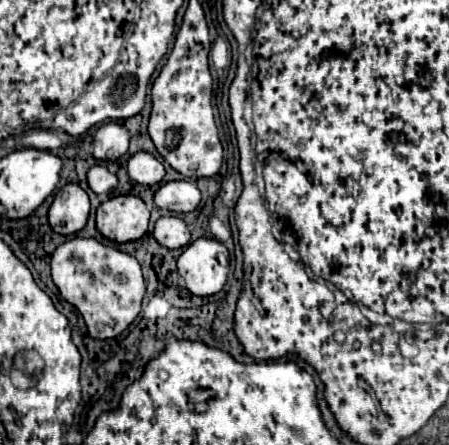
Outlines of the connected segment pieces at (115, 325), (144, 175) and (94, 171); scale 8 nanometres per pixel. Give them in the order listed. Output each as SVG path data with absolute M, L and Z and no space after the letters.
M70 238L52 254L52 280L60 296L74 304L82 314L92 338L116 338L140 314L146 284L140 262L118 248L106 246L94 238Z
M136 152L130 160L128 160L128 176L130 180L138 182L138 184L158 184L164 176L166 176L166 168L164 164L152 156L150 152Z
M98 164L98 166L90 168L90 172L88 172L88 184L90 184L90 188L96 194L106 196L106 194L110 194L118 186L118 178L104 164Z

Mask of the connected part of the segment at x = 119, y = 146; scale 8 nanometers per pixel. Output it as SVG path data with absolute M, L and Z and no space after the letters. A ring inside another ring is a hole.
M108 122L102 124L94 134L94 158L98 160L118 160L128 152L130 132L124 124Z

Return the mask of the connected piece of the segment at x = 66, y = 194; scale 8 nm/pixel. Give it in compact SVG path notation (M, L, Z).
M66 184L54 196L54 202L48 210L50 226L56 234L70 236L80 232L90 214L90 198L80 184Z

